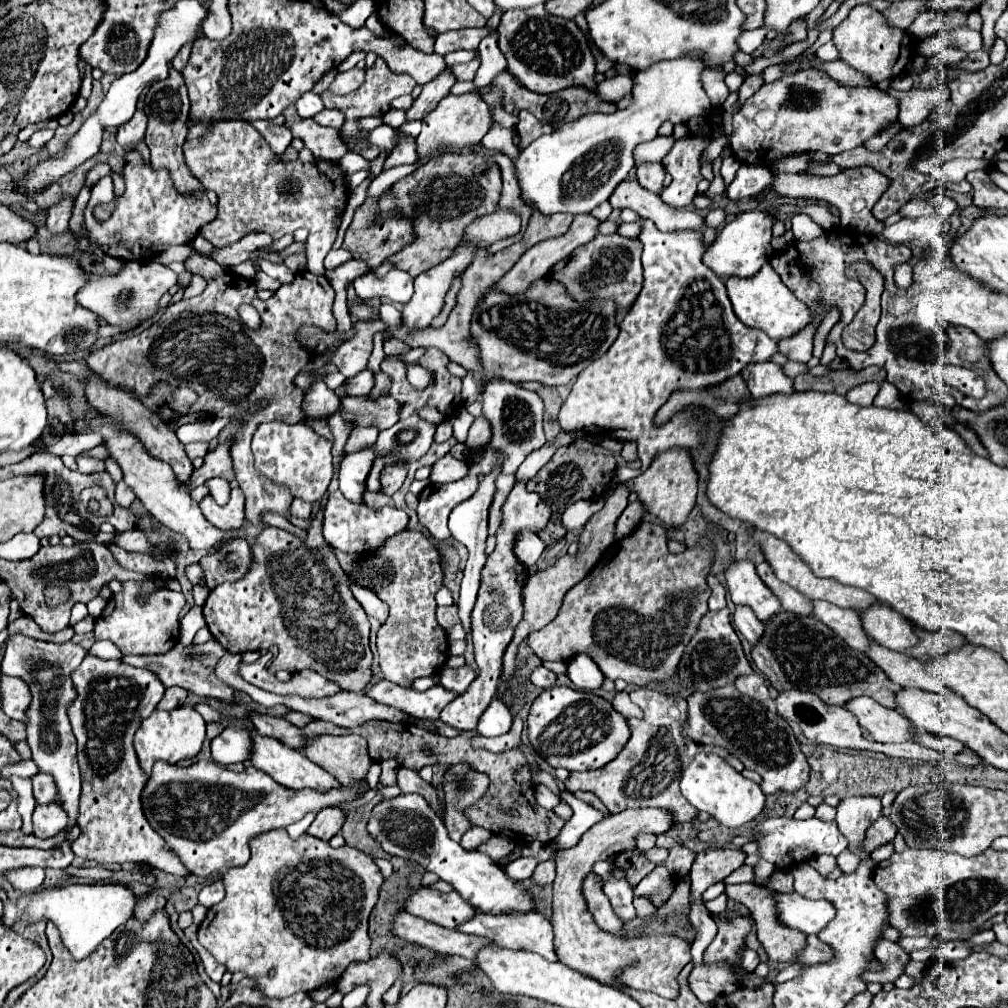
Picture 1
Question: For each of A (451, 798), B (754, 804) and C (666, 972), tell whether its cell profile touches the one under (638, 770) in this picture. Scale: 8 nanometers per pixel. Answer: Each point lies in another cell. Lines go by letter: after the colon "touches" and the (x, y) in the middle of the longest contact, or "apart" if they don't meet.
A: apart
B: touches (681, 779)
C: touches (648, 807)

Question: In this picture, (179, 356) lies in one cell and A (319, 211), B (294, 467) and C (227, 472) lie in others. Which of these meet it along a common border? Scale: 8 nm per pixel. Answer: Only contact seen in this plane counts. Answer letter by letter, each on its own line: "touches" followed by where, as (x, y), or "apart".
A: touches (314, 274)
B: touches (253, 455)
C: touches (230, 454)

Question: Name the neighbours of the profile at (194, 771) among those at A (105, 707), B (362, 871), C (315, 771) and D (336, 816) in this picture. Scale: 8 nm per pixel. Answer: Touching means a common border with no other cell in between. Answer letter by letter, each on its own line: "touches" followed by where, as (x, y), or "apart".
A: touches (157, 832)
B: touches (248, 848)
C: touches (290, 788)
D: touches (325, 807)

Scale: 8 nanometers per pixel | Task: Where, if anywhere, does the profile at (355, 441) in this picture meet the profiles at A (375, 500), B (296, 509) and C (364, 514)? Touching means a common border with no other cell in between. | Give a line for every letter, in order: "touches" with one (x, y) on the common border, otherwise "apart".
A: apart
B: apart
C: apart

